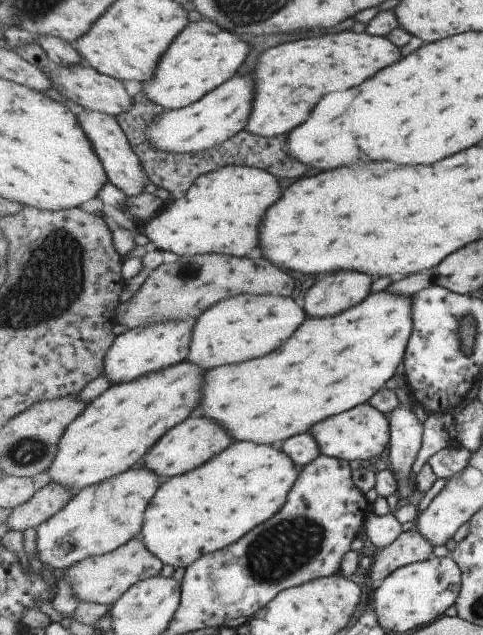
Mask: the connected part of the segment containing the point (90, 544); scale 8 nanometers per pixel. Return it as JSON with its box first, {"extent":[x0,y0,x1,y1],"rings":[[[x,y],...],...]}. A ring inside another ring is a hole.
{"extent":[35,464,163,572],"rings":[[[141,464],[77,492],[65,509],[35,530],[39,560],[46,567],[60,568],[65,572],[85,558],[101,557],[128,544],[142,534],[146,511],[163,483],[160,474],[157,475],[154,470],[148,470]]]}

